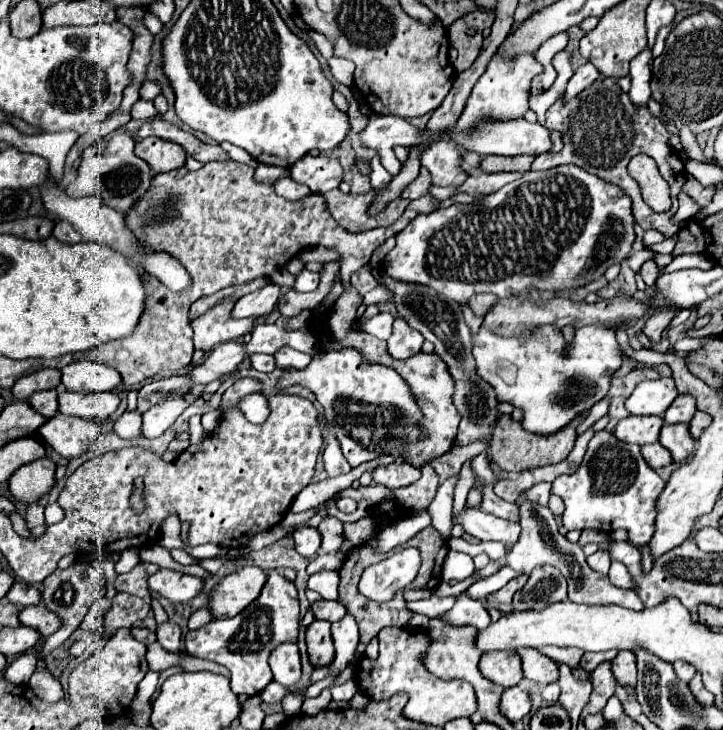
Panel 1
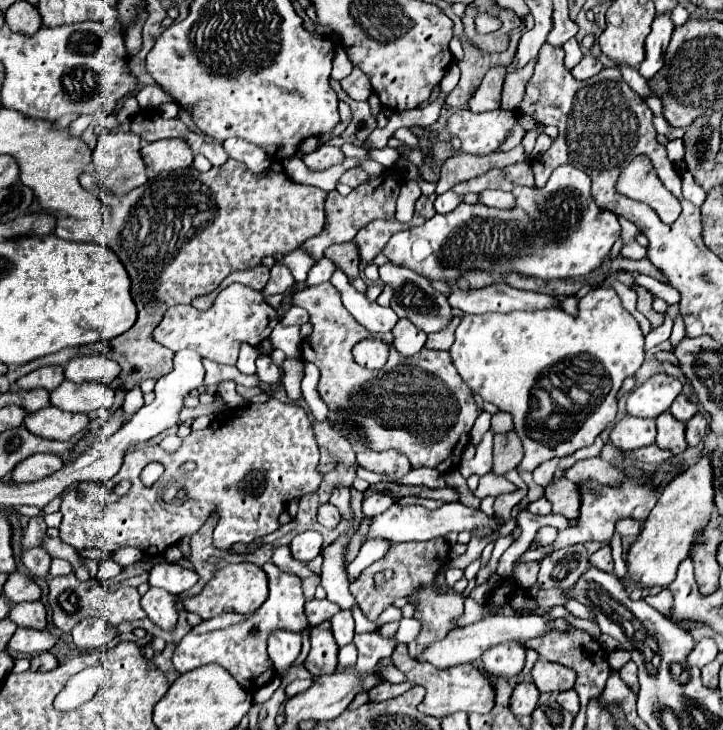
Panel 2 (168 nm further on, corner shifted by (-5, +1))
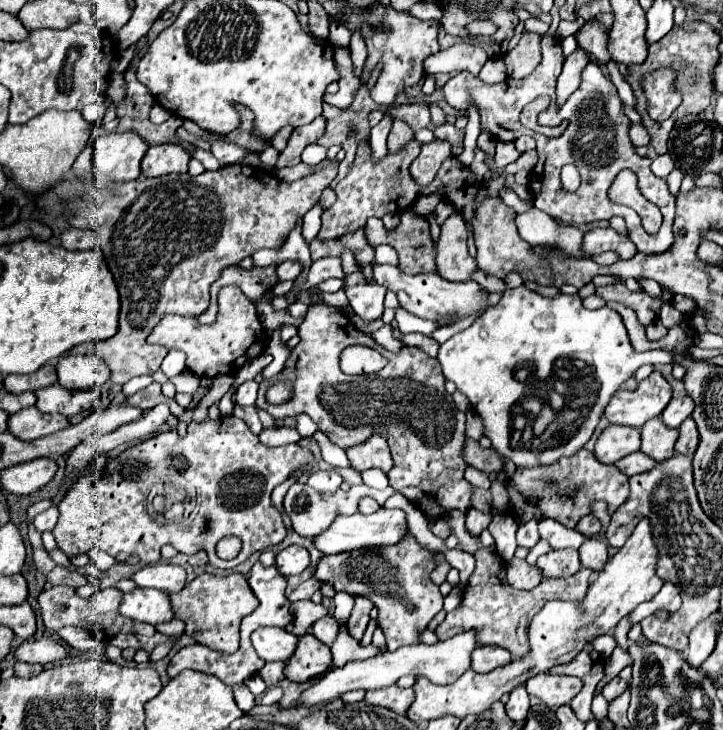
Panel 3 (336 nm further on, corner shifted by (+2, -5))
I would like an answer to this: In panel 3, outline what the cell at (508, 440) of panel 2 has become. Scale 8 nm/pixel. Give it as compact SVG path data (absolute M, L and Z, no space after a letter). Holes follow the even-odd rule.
M467 439L463 447L463 461L487 475L503 471L501 457L495 449L483 449L475 439Z

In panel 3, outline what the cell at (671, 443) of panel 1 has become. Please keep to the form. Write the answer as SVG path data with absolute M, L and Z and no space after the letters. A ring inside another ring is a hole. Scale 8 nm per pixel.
M659 417L647 421L641 429L641 451L659 461L665 461L673 455L673 447L677 441L677 429L669 429Z

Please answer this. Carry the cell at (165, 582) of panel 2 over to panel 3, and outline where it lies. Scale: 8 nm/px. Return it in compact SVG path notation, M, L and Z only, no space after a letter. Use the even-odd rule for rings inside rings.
M153 563L145 565L131 575L137 587L153 587L165 593L177 593L185 587L185 569L173 563Z

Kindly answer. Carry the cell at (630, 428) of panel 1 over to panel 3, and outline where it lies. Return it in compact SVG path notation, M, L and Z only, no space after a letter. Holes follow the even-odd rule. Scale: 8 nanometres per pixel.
M609 425L597 437L593 455L605 465L613 465L625 455L639 451L639 443L641 443L639 429L623 427L623 425Z

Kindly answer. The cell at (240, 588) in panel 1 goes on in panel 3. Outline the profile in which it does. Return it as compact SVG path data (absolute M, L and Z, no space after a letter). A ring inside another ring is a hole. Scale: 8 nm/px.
M203 573L199 577L195 577L191 583L187 583L183 587L183 591L171 595L173 617L185 623L185 635L193 637L197 643L203 643L207 647L213 647L215 651L221 651L221 653L235 653L237 651L237 647L239 647L239 623L243 617L247 617L249 613L253 613L257 609L257 603L259 603L257 597L249 589L249 583L241 573L231 573L225 577Z

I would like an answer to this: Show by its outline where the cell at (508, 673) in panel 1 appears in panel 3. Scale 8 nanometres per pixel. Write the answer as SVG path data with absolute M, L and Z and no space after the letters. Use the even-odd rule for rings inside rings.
M497 645L475 647L475 651L471 655L471 669L475 673L489 673L507 663L511 663L511 653Z

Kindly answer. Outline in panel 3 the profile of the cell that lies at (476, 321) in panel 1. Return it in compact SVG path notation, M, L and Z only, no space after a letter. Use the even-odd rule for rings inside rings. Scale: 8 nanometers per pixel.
M381 244L375 248L375 263L398 265L398 255L388 244Z

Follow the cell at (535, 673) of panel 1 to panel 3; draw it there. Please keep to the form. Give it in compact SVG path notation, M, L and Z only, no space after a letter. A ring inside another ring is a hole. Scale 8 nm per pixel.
M541 673L531 677L527 683L527 693L543 701L547 707L557 709L561 705L571 703L571 699L581 691L583 683L577 677L563 677L563 675L551 675Z

